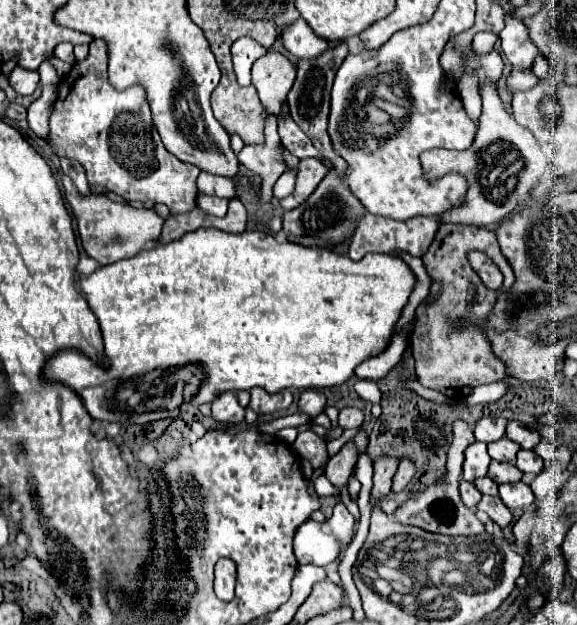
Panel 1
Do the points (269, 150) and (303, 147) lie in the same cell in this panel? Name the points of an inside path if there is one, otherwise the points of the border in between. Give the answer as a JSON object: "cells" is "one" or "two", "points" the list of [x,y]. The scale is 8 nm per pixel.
{"cells":"two","points":[[277,116],[277,130],[282,145],[285,148]]}

